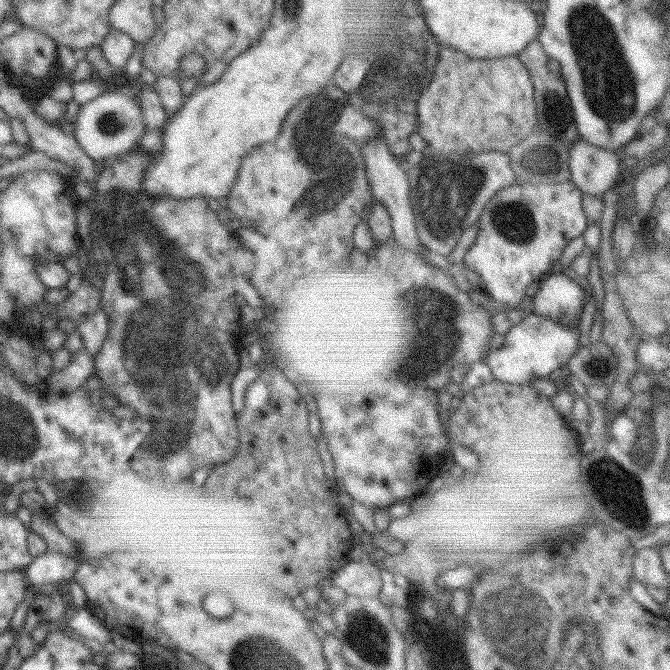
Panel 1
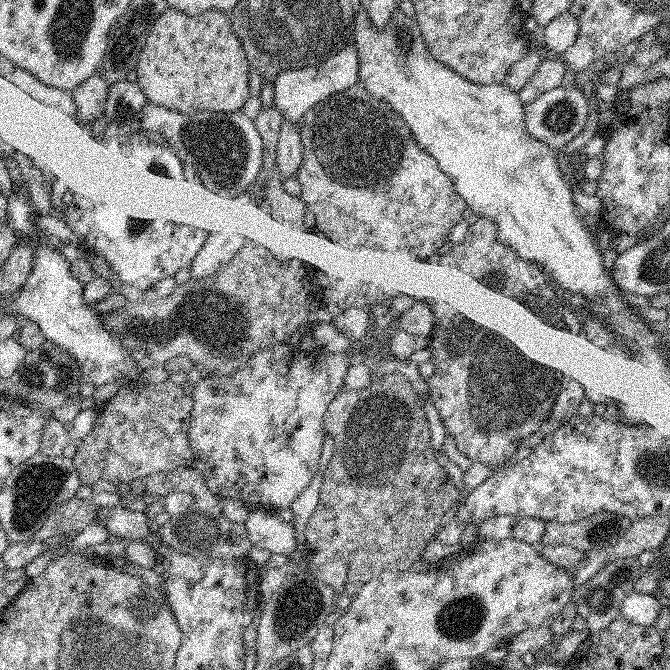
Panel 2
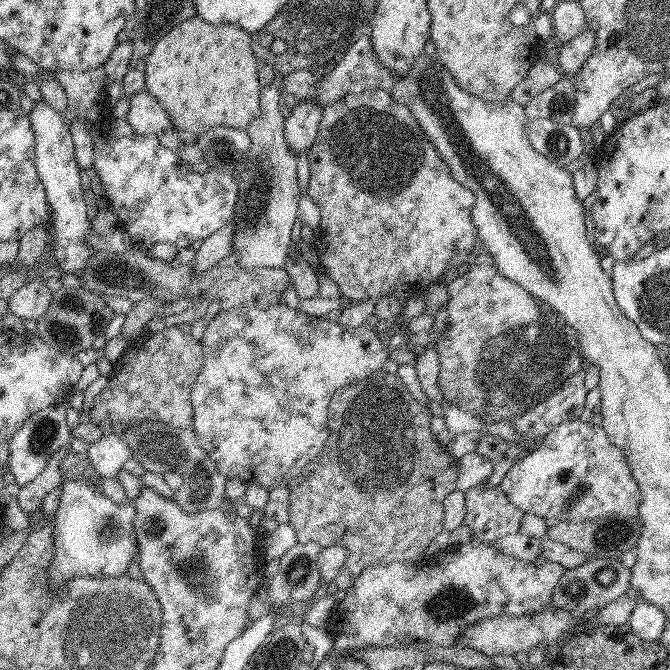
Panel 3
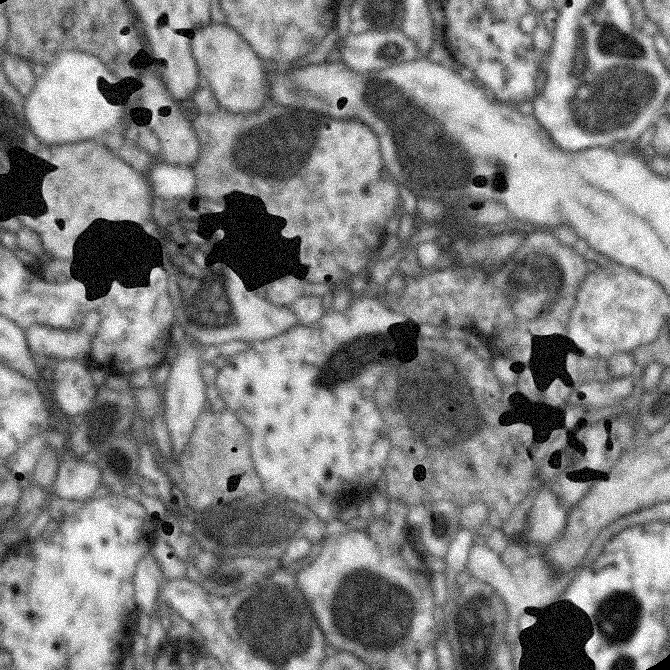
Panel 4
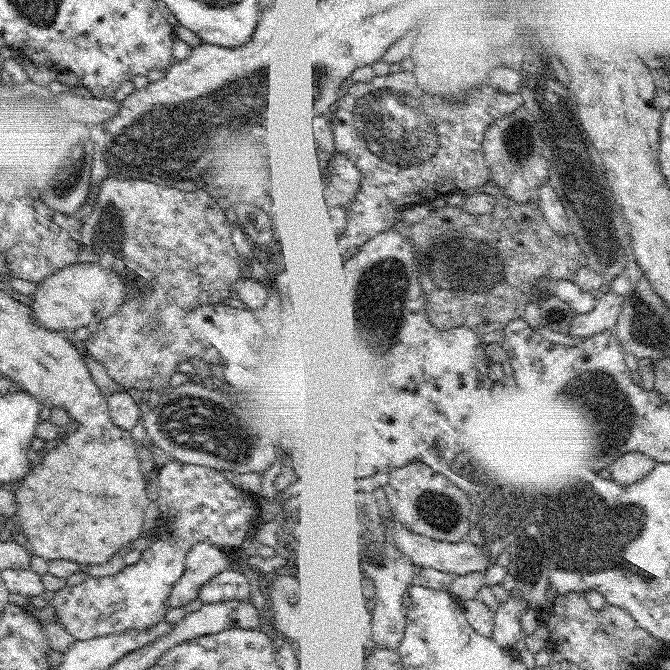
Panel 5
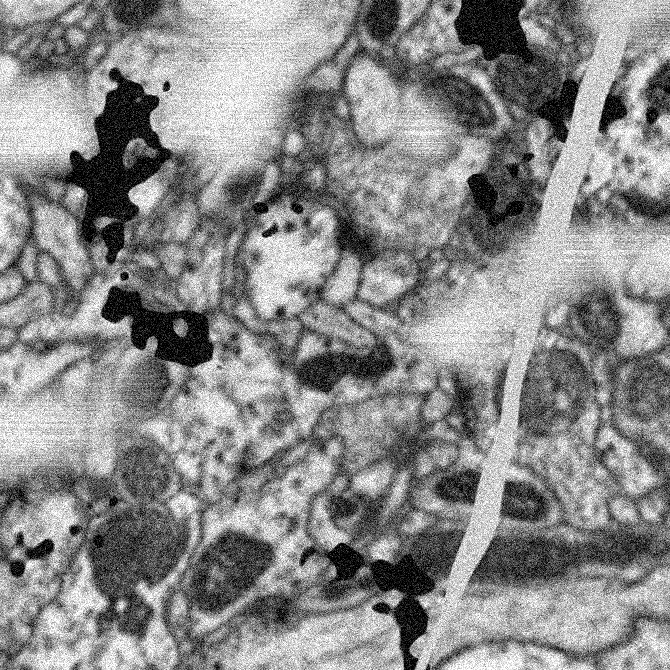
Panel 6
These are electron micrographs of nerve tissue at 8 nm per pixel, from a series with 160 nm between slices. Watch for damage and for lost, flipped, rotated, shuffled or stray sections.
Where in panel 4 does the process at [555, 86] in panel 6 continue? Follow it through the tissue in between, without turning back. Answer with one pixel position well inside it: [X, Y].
[379, 9]

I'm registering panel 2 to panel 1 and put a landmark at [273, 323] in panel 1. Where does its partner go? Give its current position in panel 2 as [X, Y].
[378, 319]

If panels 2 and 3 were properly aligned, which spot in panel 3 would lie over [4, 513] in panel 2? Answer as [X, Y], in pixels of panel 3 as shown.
[3, 466]

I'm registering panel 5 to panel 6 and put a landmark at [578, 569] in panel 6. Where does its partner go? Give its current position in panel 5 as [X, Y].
[569, 123]

